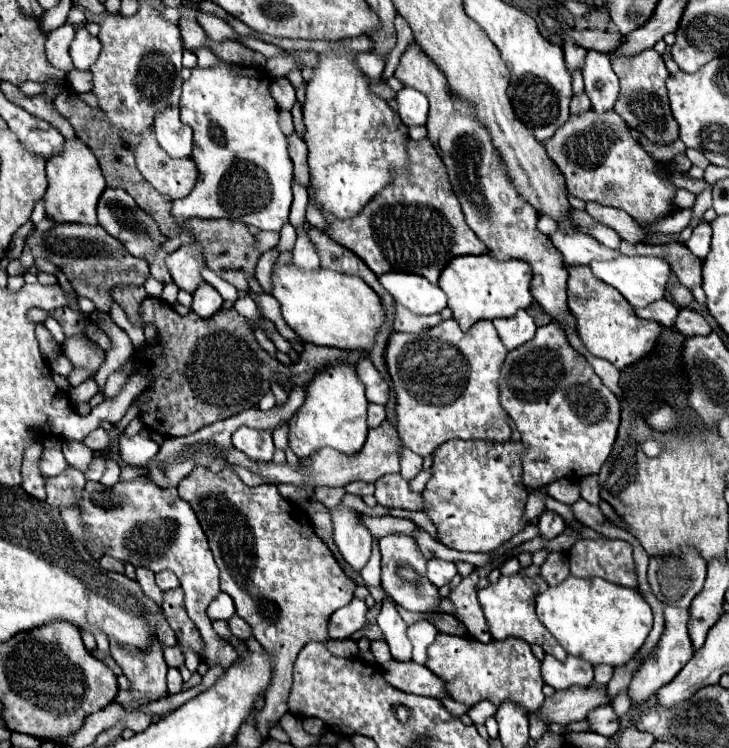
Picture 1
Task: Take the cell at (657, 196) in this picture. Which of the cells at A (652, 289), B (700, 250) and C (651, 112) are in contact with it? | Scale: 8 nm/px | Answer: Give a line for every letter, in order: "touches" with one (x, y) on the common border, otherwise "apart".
A: apart
B: apart
C: touches (623, 118)

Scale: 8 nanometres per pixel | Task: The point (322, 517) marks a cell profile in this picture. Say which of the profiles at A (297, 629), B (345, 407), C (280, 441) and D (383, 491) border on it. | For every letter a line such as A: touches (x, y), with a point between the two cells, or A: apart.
A: touches (321, 539)
B: apart
C: apart
D: apart

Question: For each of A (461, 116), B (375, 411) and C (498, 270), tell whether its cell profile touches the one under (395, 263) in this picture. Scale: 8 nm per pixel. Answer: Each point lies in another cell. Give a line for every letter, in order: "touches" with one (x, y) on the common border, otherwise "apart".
A: touches (455, 194)
B: apart
C: touches (455, 258)

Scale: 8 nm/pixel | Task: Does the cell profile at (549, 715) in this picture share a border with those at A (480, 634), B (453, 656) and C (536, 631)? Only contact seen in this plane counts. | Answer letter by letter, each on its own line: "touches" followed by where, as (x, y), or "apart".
A: apart
B: touches (540, 705)
C: apart

